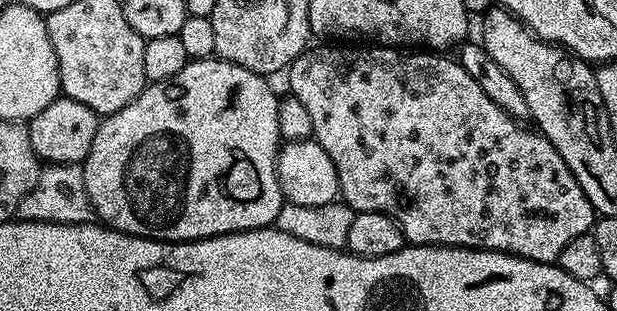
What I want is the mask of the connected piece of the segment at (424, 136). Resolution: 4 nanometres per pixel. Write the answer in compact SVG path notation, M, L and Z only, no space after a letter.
M319 44L314 48L308 48L303 53L296 56L295 61L291 63L286 71L285 77L289 85L290 93L297 96L297 100L301 100L301 104L305 104L305 109L309 112L309 120L313 120L313 137L315 141L321 144L321 148L325 148L325 152L329 152L329 160L333 160L333 168L337 168L337 180L339 181L339 192L342 201L346 202L352 210L358 212L383 212L395 218L403 229L403 234L407 238L408 243L416 246L469 246L481 250L502 250L509 254L515 254L519 258L528 258L540 264L546 262L554 263L561 256L561 248L565 248L565 244L569 244L569 240L577 240L577 236L592 233L593 227L597 221L595 209L591 206L591 201L585 196L585 192L581 192L581 188L577 184L577 180L573 176L573 172L569 172L569 168L565 164L558 152L553 148L553 144L547 138L538 132L529 134L522 130L520 123L516 119L509 117L508 114L500 108L493 100L489 100L489 96L485 96L485 92L481 92L481 84L477 84L477 80L473 80L473 76L469 76L469 72L465 72L465 68L459 65L458 61L451 56L440 56L435 52L400 52L398 49L390 46L372 45L370 48L359 48L363 50L342 50L339 44Z

